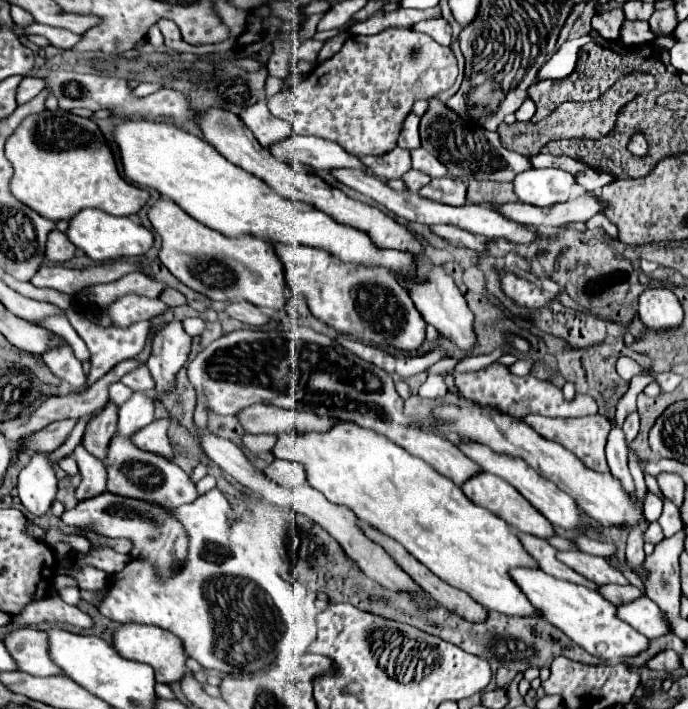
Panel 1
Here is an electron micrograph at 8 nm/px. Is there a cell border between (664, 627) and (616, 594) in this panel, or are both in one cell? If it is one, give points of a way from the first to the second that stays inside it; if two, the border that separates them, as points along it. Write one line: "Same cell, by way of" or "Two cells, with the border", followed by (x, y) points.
Two cells, with the border (617, 607), (619, 605), (622, 605), (623, 603), (634, 602), (635, 599), (641, 598), (643, 595)

